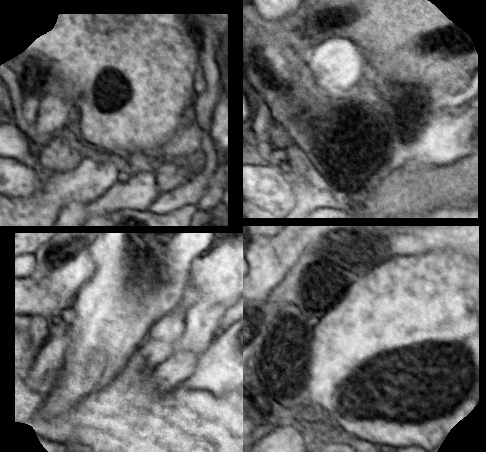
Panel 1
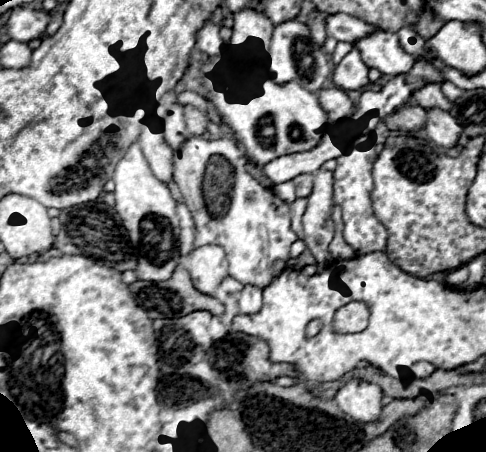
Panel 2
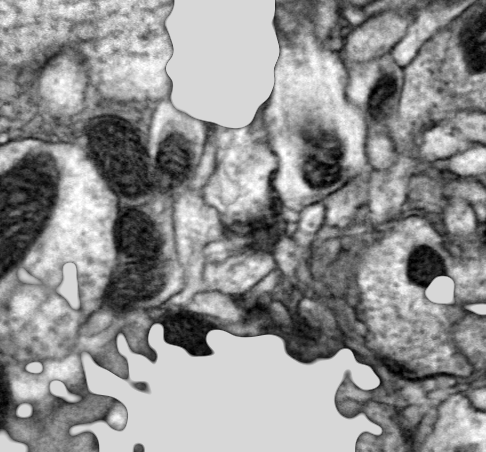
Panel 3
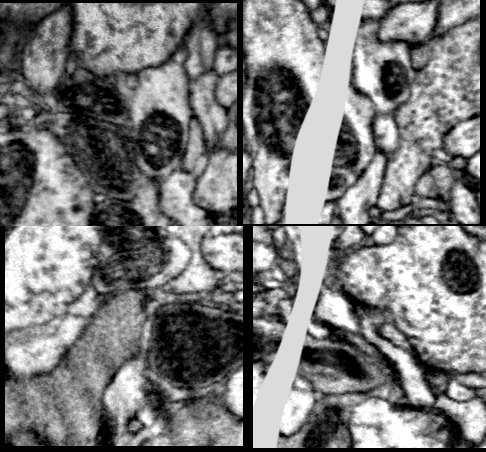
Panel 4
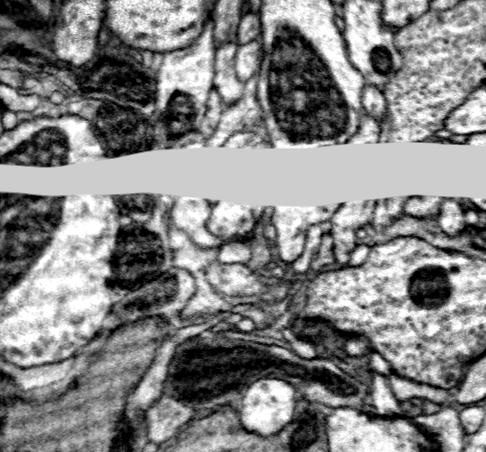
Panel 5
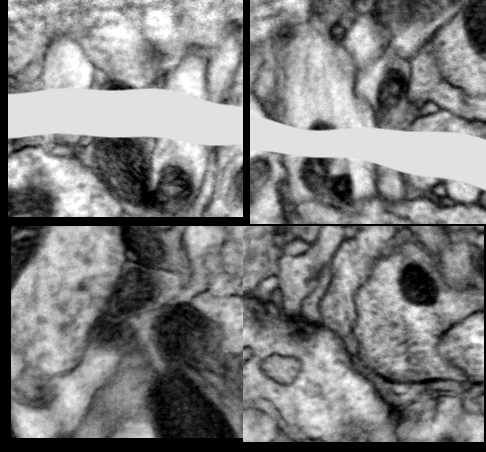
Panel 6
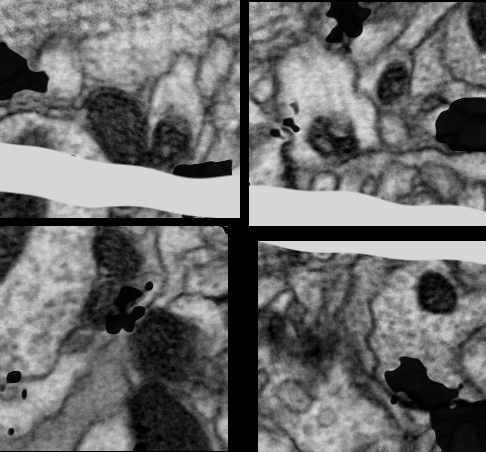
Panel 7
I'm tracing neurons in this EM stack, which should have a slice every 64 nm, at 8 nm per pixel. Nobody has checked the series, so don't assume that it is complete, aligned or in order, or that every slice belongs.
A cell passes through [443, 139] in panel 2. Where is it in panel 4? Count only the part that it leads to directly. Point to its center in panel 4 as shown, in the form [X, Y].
[466, 209]

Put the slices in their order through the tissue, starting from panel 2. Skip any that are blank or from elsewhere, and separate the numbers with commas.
2, 6, 7, 3, 1, 4, 5

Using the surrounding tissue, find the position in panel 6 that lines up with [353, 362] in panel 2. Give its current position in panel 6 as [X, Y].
[261, 405]

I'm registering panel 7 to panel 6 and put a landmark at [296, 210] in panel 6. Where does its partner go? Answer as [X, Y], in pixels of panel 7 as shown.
[303, 166]

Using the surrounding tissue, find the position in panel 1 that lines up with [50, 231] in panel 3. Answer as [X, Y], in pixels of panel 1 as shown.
[388, 344]

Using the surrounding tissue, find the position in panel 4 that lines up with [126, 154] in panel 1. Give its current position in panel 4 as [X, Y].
[403, 231]

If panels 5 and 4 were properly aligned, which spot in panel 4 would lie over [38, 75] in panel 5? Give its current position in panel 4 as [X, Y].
[10, 89]

